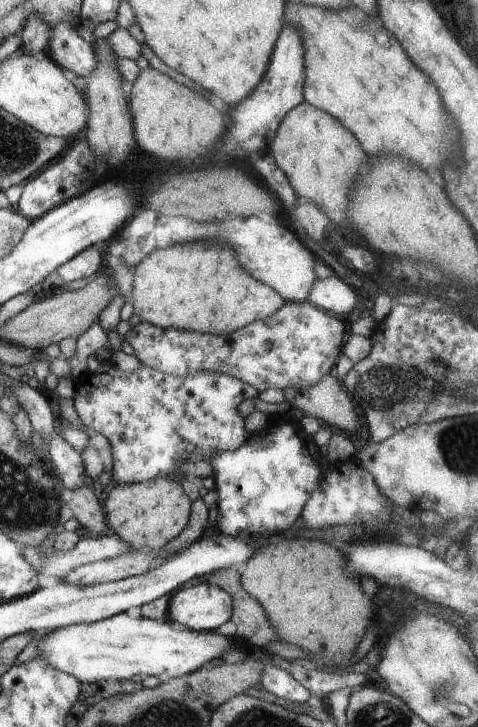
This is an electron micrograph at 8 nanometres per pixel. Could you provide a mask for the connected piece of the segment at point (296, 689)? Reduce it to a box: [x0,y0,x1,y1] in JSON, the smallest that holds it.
[261,662,310,705]

